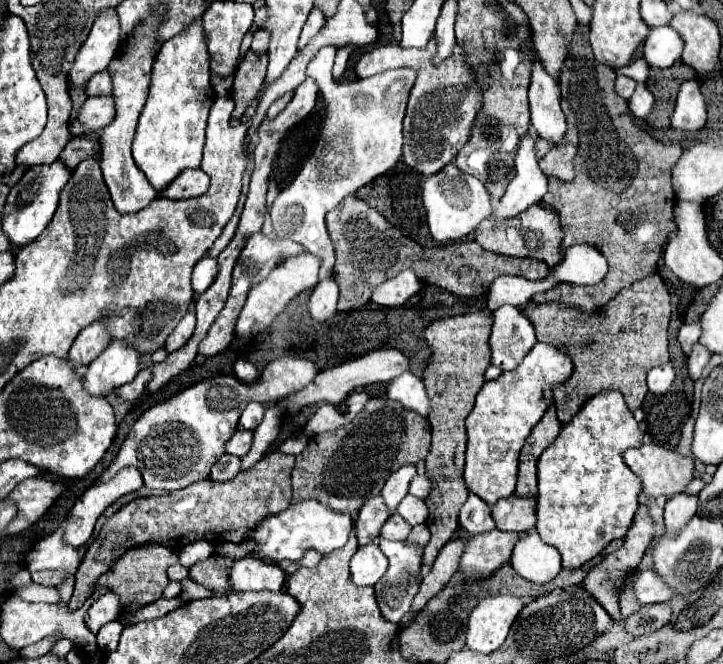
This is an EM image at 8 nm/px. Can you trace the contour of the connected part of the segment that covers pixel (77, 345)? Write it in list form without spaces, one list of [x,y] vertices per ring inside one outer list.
[[[98,320],[96,324],[90,324],[88,328],[84,328],[78,338],[74,340],[68,360],[72,362],[74,368],[86,366],[90,364],[94,358],[100,356],[100,352],[104,352],[104,348],[110,344],[110,336],[106,332],[106,324],[102,320]]]

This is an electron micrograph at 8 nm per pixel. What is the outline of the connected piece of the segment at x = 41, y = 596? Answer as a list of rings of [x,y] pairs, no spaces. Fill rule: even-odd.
[[[42,584],[22,586],[22,588],[16,590],[16,594],[24,600],[30,600],[30,602],[60,602],[58,590],[54,590],[50,586],[42,586]]]

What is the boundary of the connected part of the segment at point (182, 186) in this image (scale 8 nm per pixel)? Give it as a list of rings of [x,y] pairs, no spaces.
[[[200,168],[184,170],[184,172],[180,172],[180,176],[176,176],[176,180],[172,180],[172,184],[168,188],[164,188],[164,192],[160,192],[160,196],[168,198],[168,200],[196,198],[208,190],[208,184],[210,184],[210,180]]]

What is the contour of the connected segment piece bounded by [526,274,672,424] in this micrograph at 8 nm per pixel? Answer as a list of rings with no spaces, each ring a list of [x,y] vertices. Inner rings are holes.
[[[650,274],[630,288],[624,288],[610,300],[602,312],[584,314],[562,304],[534,304],[526,306],[526,318],[536,328],[538,342],[552,344],[572,358],[572,376],[556,384],[554,402],[558,420],[570,422],[572,416],[602,390],[618,390],[624,394],[628,408],[640,408],[648,388],[646,374],[650,368],[668,362],[668,322],[672,306],[670,294],[658,274]]]

